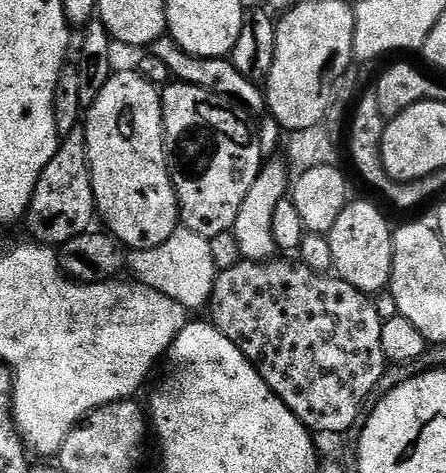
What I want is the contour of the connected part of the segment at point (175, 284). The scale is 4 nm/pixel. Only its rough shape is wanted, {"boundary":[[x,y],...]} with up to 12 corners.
{"boundary":[[179,228],[129,255],[137,281],[188,312],[209,307],[210,239]]}

